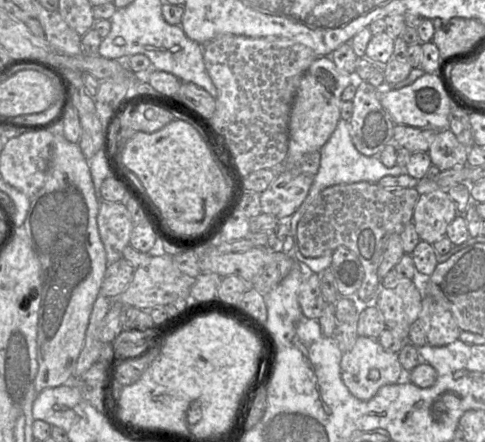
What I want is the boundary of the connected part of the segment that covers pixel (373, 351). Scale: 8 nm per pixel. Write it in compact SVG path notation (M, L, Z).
M358 336L352 349L342 354L340 371L350 393L363 401L371 399L382 386L401 381L407 374L397 353L386 351L377 339L363 336Z

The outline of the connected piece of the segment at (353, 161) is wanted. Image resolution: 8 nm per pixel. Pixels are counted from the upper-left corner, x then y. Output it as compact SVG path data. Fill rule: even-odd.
M340 119L336 129L331 134L327 142L321 147L320 165L317 173L313 177L312 185L309 189L303 204L311 204L324 189L339 184L352 184L357 182L378 183L385 176L400 176L407 174L406 167L395 165L388 168L383 165L378 156L365 156L355 147L352 137L350 120Z

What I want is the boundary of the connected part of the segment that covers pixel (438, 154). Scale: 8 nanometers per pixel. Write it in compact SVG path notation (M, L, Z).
M447 129L436 132L428 154L431 163L442 172L455 166L467 165L468 150L469 148L460 143L455 134Z

